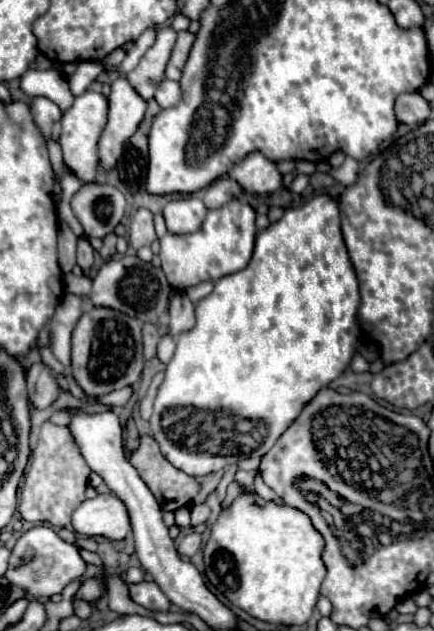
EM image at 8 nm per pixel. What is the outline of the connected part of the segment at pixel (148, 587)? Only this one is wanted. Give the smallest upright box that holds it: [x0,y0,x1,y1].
[130,581,172,611]

